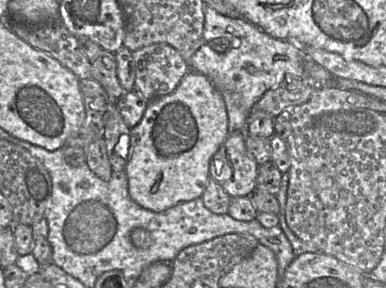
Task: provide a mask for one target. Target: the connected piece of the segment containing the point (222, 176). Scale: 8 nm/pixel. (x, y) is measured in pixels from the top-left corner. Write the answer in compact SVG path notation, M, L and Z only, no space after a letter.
M230 132L210 162L210 176L231 197L250 197L256 189L259 165L246 148L245 134Z

